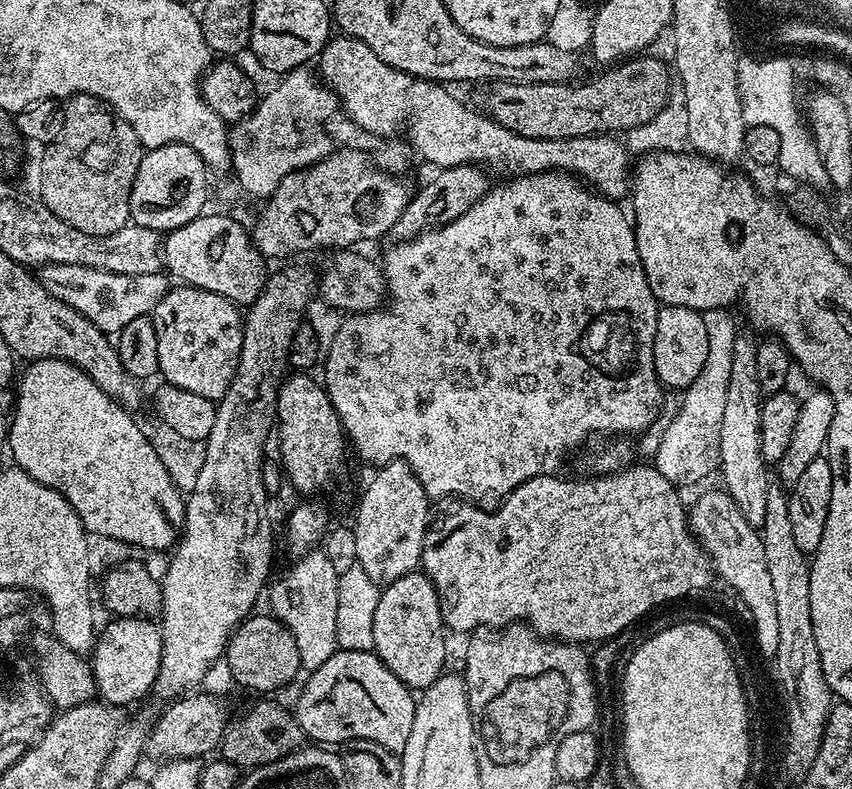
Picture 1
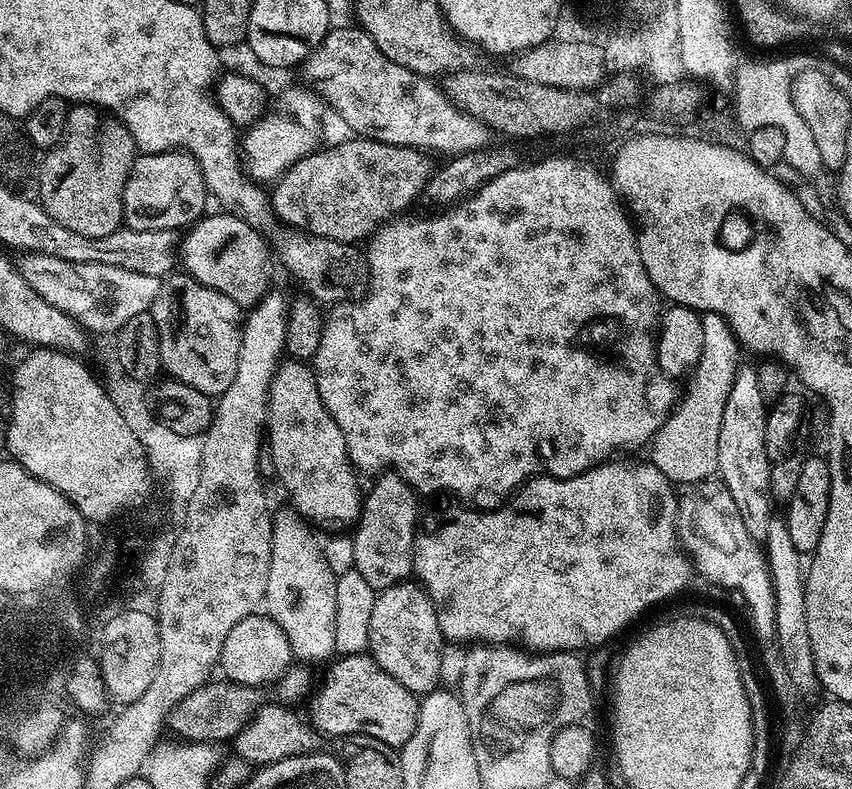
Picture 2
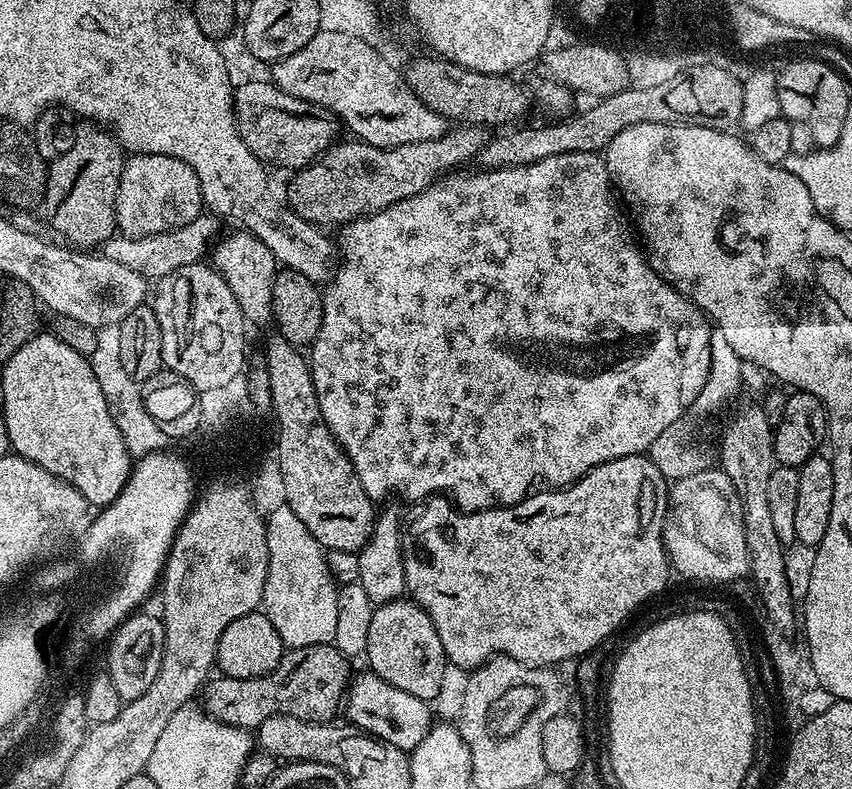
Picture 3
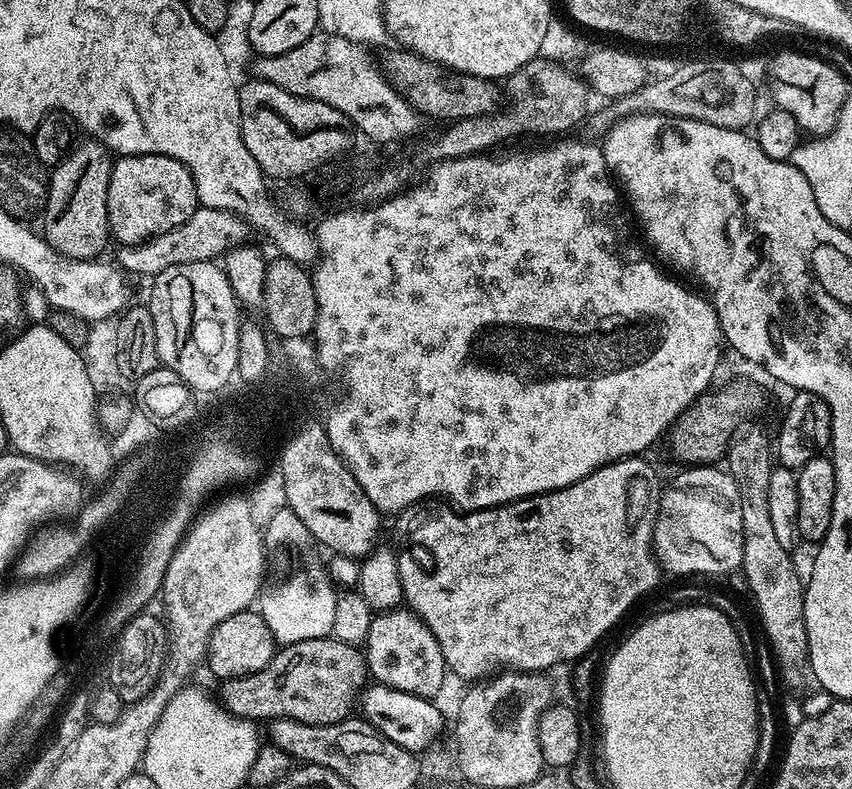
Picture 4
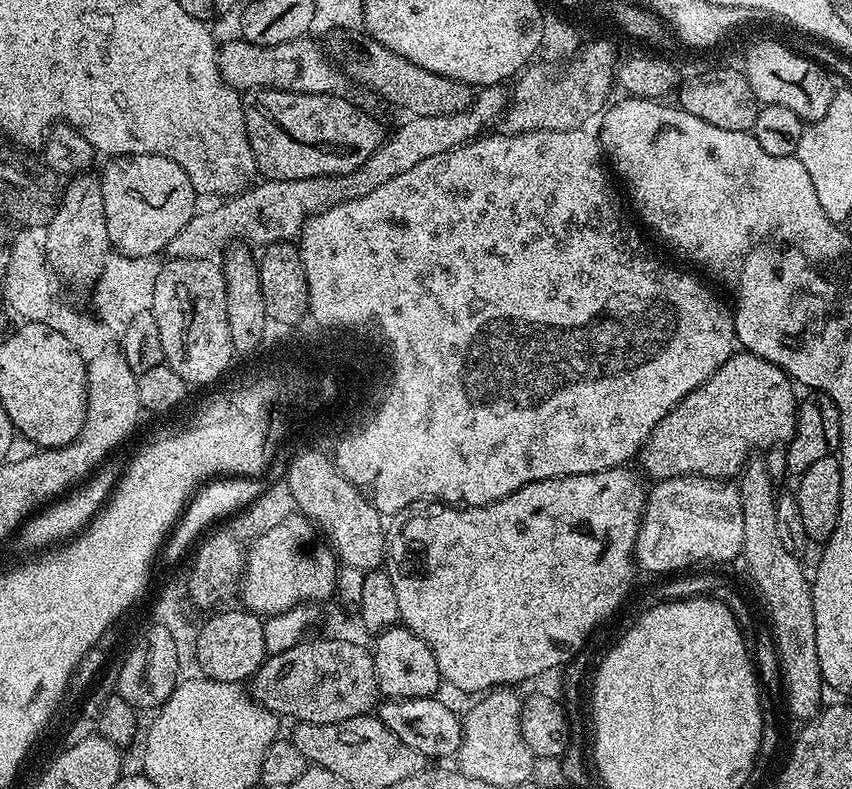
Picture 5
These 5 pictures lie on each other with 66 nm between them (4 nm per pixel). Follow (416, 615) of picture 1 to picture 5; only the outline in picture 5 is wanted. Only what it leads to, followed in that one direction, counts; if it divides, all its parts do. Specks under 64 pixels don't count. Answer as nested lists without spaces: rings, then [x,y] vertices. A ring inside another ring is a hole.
[[[393,626],[381,631],[375,640],[370,649],[381,697],[389,700],[417,700],[427,696],[435,697],[439,693],[436,691],[442,688],[442,681],[438,662],[434,662],[430,646],[426,646],[418,634],[403,626]]]

